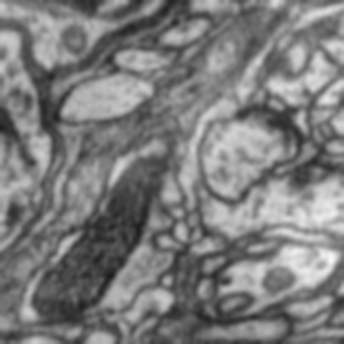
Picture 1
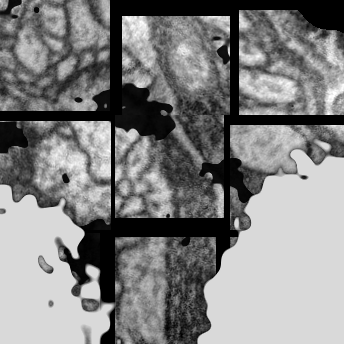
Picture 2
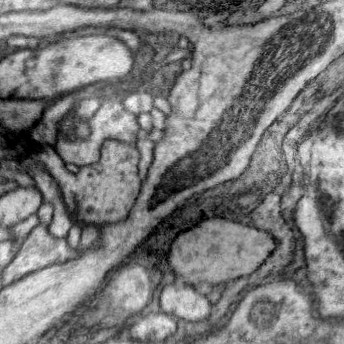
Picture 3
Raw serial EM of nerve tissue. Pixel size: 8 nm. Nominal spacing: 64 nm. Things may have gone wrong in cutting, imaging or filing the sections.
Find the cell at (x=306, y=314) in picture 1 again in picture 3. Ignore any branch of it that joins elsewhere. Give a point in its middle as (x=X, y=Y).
(x=22, y=41)

